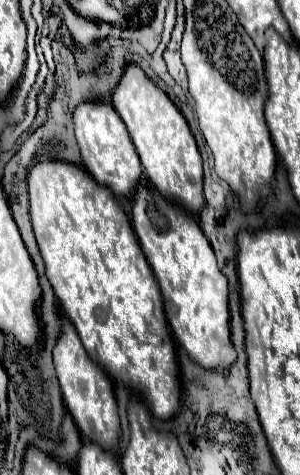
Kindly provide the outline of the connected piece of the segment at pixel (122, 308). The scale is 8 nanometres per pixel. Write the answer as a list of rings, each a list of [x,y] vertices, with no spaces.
[[[53,159],[35,163],[29,169],[27,185],[29,215],[41,257],[47,267],[47,279],[53,285],[63,313],[75,325],[89,357],[99,363],[113,379],[143,387],[153,415],[157,419],[171,419],[179,411],[179,381],[173,341],[169,337],[159,285],[125,211],[115,201],[111,189],[105,189],[85,169],[67,161]]]

